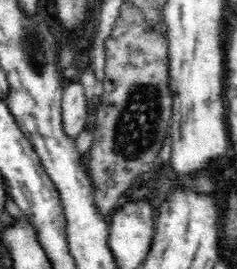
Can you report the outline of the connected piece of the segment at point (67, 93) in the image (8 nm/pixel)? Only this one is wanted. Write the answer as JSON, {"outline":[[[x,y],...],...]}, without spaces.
{"outline":[[[72,80],[70,86],[63,86],[62,94],[62,123],[70,137],[79,135],[85,128],[88,116],[88,104],[84,86],[79,80]]]}

